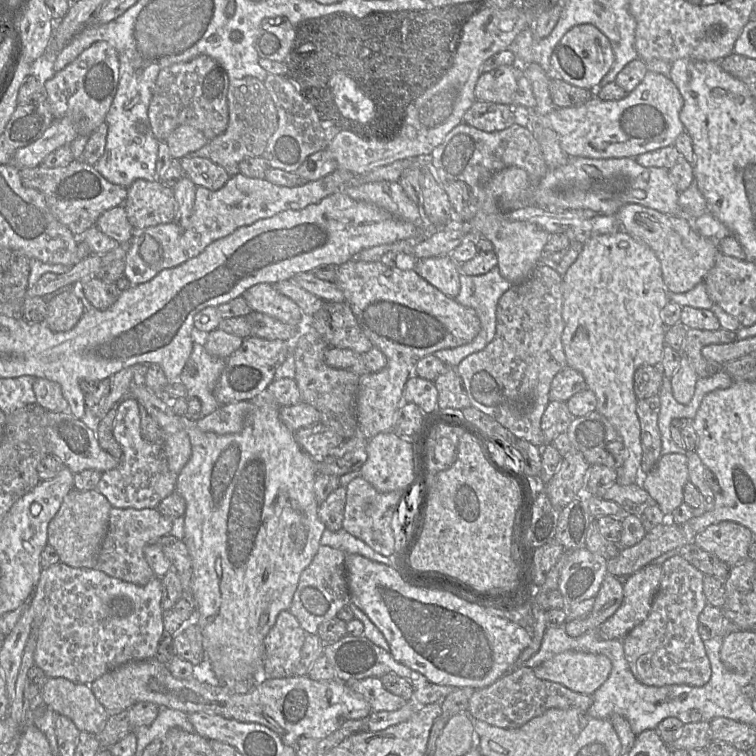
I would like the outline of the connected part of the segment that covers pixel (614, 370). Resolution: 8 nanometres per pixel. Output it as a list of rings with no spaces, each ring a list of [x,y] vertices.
[[[619,230],[610,234],[603,234],[592,237],[584,243],[576,261],[570,266],[563,276],[563,311],[562,317],[564,321],[564,331],[562,334],[562,344],[567,359],[567,365],[579,371],[585,378],[587,388],[592,390],[597,398],[596,411],[608,419],[612,426],[616,429],[623,440],[625,448],[625,461],[617,470],[616,482],[620,485],[631,485],[637,483],[641,477],[641,429],[638,415],[636,413],[637,397],[634,392],[634,374],[635,371],[643,365],[659,366],[664,355],[665,332],[667,327],[662,319],[662,310],[669,302],[667,291],[669,291],[663,281],[662,268],[659,259],[654,251],[644,243],[633,238],[624,230]]]

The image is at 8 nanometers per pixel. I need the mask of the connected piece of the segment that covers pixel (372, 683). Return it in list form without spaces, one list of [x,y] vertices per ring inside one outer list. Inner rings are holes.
[[[368,677],[358,681],[348,681],[346,684],[356,693],[362,695],[370,704],[372,711],[396,711],[407,701],[390,693],[378,677]]]

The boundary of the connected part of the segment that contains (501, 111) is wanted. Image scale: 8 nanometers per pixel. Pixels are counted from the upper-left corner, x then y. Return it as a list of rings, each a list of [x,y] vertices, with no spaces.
[[[476,100],[465,112],[463,122],[484,132],[501,131],[515,123],[514,109],[511,105]]]

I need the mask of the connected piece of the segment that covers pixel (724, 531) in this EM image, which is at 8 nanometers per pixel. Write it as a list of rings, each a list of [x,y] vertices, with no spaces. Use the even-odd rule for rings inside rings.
[[[732,521],[709,525],[694,538],[695,545],[715,555],[729,568],[747,558],[753,541],[753,534],[748,528]]]

